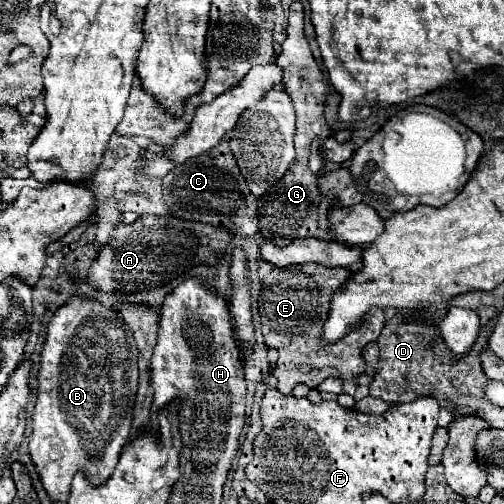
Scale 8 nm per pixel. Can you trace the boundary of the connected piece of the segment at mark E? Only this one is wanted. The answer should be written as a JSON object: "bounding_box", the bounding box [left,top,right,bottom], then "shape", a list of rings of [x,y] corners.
{"bounding_box":[258,265,384,395],"shape":[[[290,265],[290,269],[274,267],[262,277],[262,289],[258,297],[258,311],[262,319],[260,325],[266,345],[278,349],[280,353],[274,375],[278,379],[278,391],[282,395],[290,395],[298,383],[306,383],[314,389],[328,377],[338,377],[348,385],[344,393],[354,395],[358,387],[356,379],[368,371],[368,365],[362,359],[362,347],[378,339],[384,327],[384,313],[370,313],[370,321],[366,321],[362,329],[352,329],[338,345],[324,347],[318,345],[316,339],[318,333],[322,333],[322,325],[328,317],[330,297],[334,295],[334,289],[340,287],[348,277],[348,269],[330,269],[322,265]]]}

